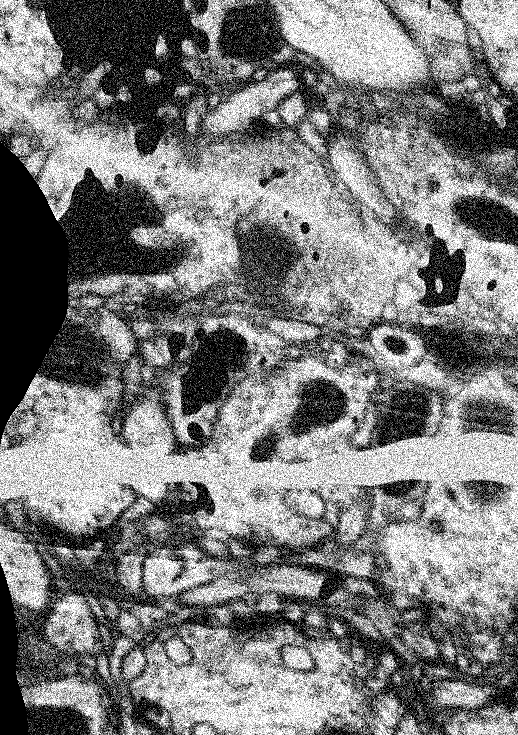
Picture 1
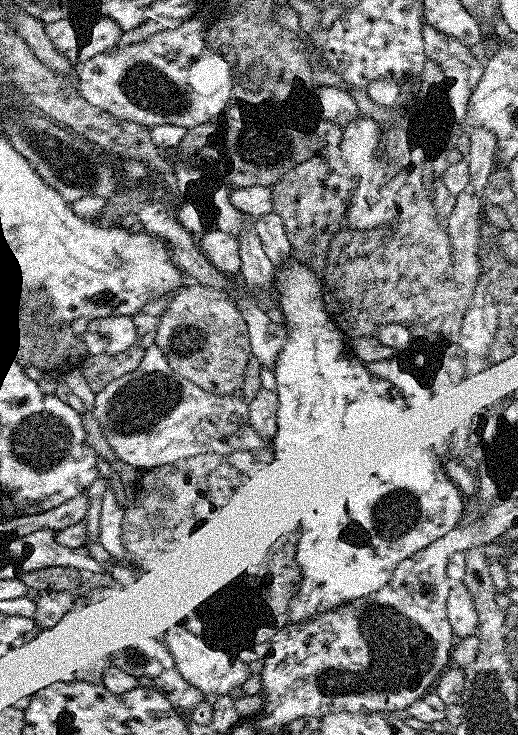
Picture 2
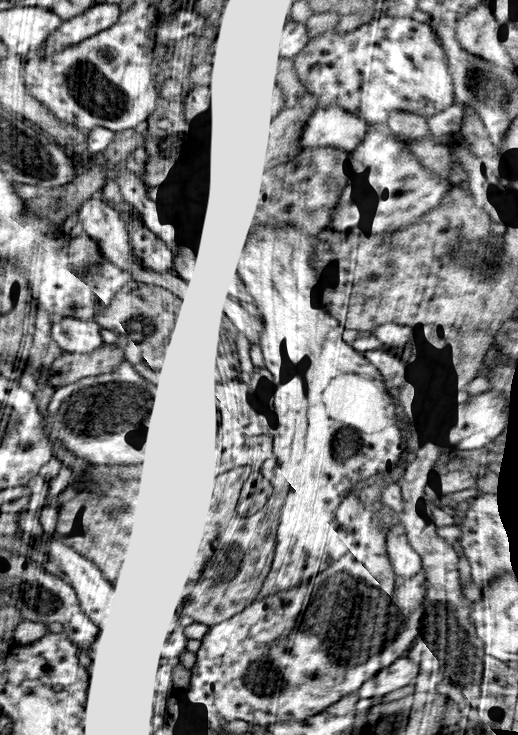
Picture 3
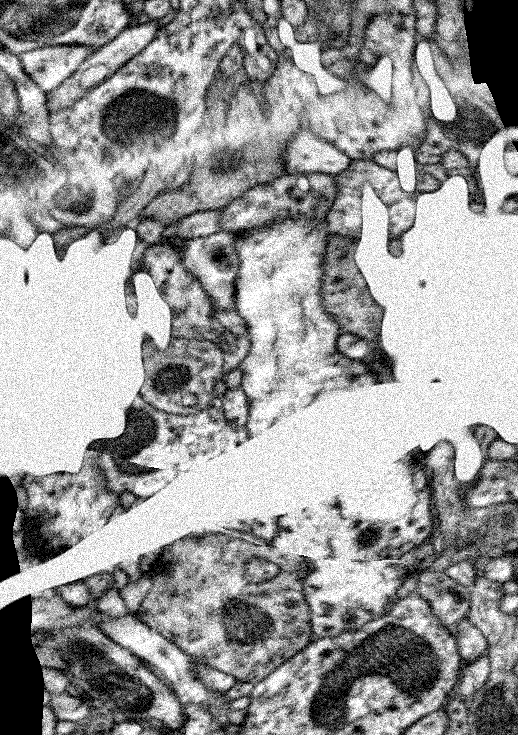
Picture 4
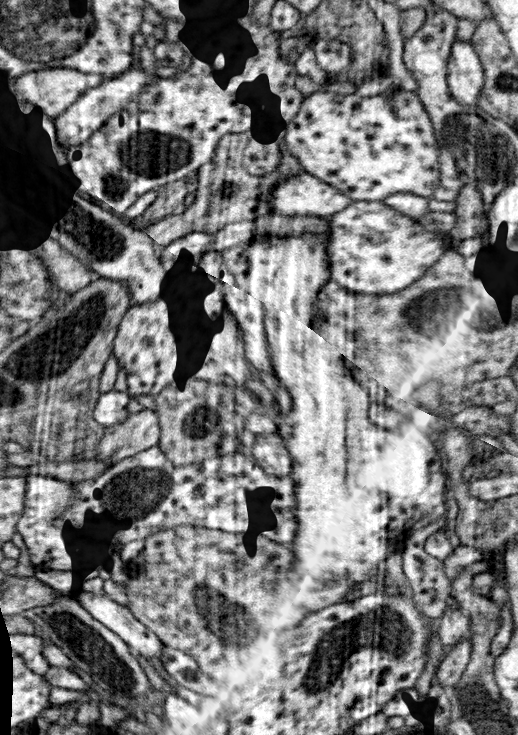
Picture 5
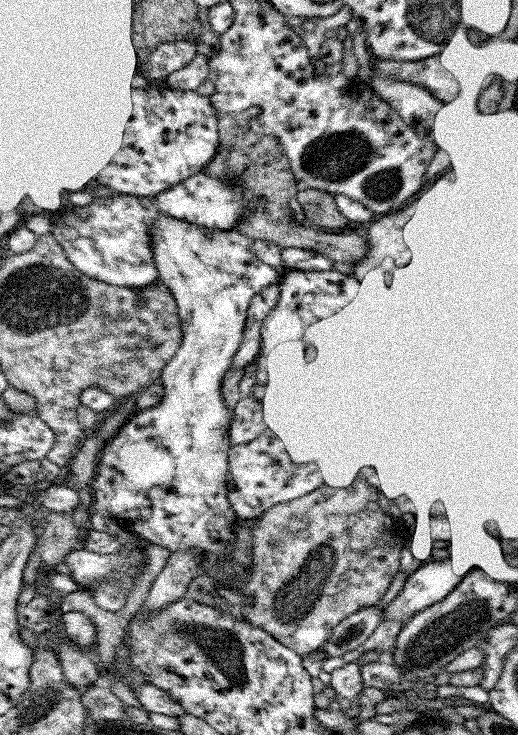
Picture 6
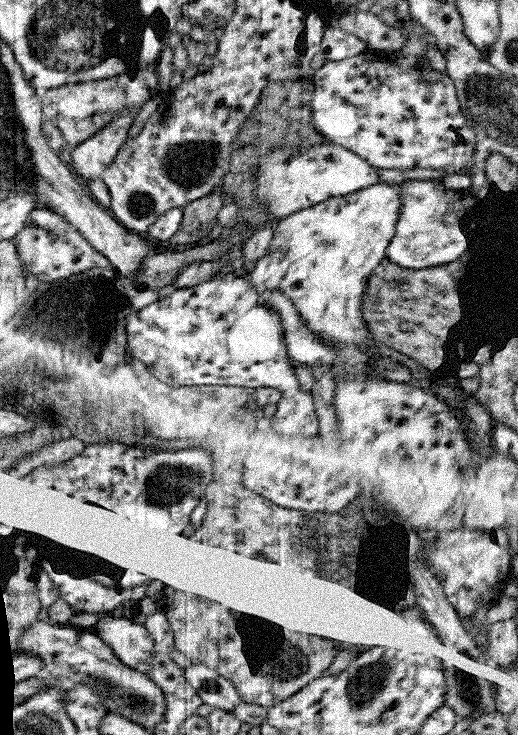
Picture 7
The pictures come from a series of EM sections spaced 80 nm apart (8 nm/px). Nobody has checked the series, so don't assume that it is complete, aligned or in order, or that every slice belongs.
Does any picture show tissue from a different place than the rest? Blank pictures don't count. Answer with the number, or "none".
1

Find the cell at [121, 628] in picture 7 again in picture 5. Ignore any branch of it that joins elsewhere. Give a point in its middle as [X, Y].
[114, 616]

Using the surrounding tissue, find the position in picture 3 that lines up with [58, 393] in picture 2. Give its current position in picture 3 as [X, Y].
[19, 383]

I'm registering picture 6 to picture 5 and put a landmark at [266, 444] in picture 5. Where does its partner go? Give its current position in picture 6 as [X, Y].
[254, 419]

